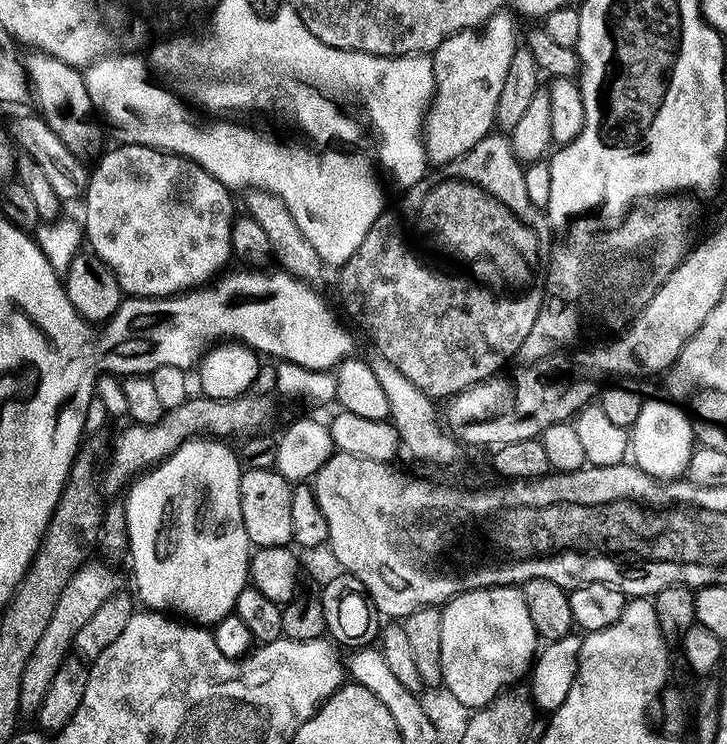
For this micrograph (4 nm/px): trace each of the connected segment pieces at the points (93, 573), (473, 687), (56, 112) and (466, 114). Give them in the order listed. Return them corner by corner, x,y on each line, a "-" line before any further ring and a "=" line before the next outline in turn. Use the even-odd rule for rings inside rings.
89,562
66,582
66,590
62,590
62,598
58,598
58,606
54,606
54,618
50,618
50,626
46,626
46,634
38,638
38,646
34,646
34,654
30,654
30,662
26,662
26,670
22,673
22,690
20,691
20,710
26,717
35,717
42,706
43,699
51,690
51,684
62,672
68,656
73,651
75,636
82,626
97,613
98,608
116,593
121,591
120,576
112,568
104,564
=
519,587
475,588
473,592
461,592
443,605
440,617
443,687
466,707
484,708
498,693
513,687
519,676
529,675
538,655
538,637
=
32,50
27,55
23,57
24,72
28,75
34,104
36,100
37,106
40,107
37,108
39,115
43,116
50,130
54,130
54,134
58,134
58,138
66,142
66,146
75,156
95,157
101,151
100,128
92,121
94,109
90,94
86,90
83,71
66,66
66,62
58,62
58,58
45,52
=
498,10
493,14
485,24
481,24
475,30
467,32
459,32
450,38
446,38
446,42
442,42
442,46
438,46
435,52
431,53
430,59
432,62
432,69
434,70
434,82
436,83
436,93
432,96
432,104
428,107
428,115
424,118
424,147
429,157
436,156
437,165
443,166
456,160
462,154
466,154
473,146
480,141
480,137
487,136
493,131
496,122
496,111
498,110
498,98
502,95
502,86
506,83
506,70
510,70
510,58
514,58
518,41
516,41
516,24
513,13
508,10

